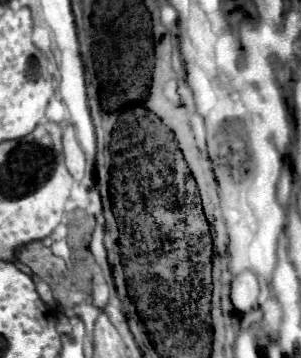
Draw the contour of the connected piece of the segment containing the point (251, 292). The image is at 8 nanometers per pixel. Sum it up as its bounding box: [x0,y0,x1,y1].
[231,271,259,313]

